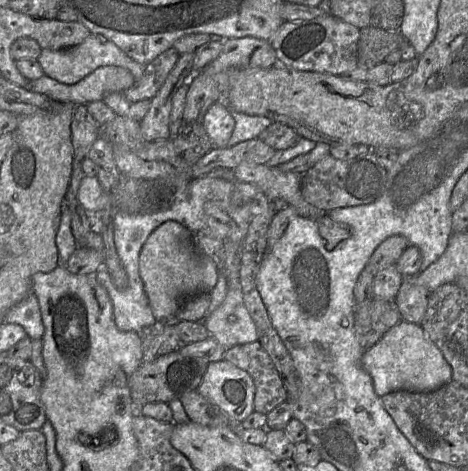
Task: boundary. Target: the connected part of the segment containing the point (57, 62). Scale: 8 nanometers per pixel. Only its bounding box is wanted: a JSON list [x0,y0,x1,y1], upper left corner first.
[37,34,145,84]

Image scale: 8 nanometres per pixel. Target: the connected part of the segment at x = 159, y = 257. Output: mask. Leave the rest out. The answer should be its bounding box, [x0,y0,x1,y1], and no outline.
[139,221,219,324]

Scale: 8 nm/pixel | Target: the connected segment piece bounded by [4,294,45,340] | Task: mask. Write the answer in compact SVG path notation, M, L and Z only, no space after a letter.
M33 294L9 309L4 322L22 326L31 340L41 340L45 331L39 302Z

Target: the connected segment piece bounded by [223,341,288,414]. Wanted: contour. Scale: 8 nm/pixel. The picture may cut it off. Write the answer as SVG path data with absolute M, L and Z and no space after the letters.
M259 341L229 348L223 360L251 375L255 385L254 411L268 414L287 400L283 379Z

